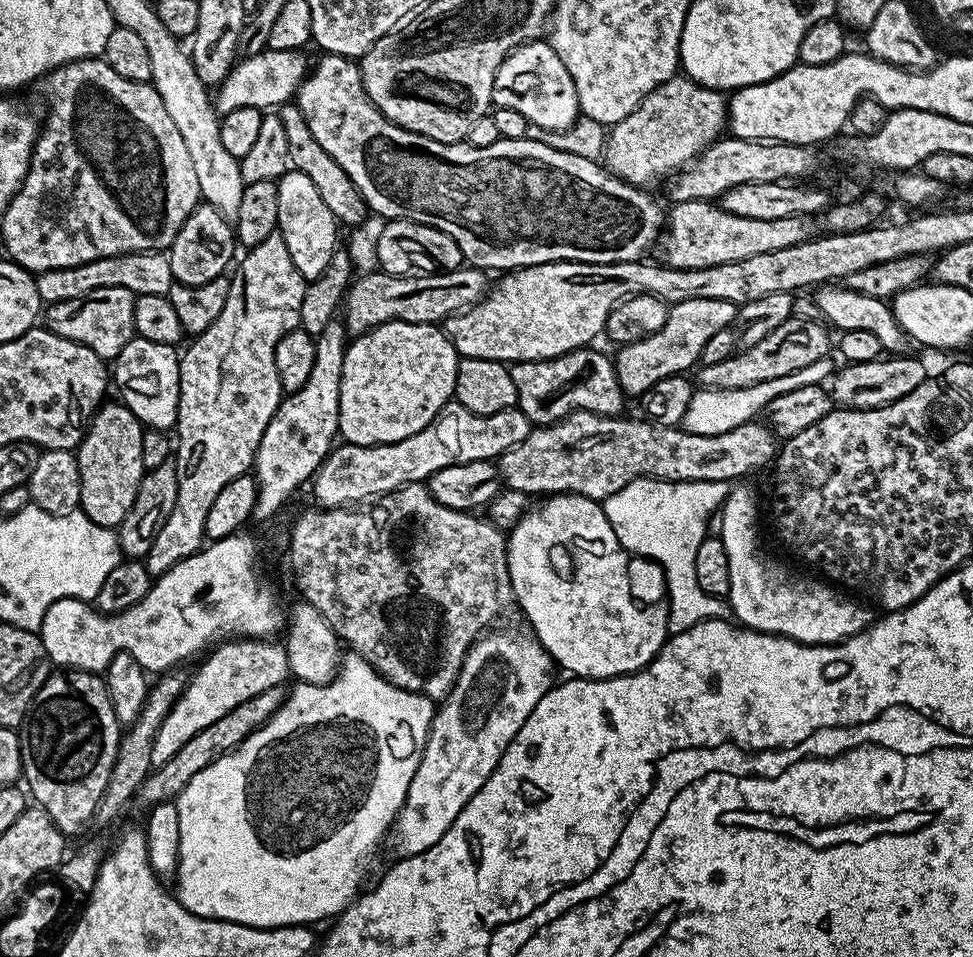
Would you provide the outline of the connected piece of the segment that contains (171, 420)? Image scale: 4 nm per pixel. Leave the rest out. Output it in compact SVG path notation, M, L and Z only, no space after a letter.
M136 336L130 342L126 342L126 346L122 346L122 354L118 354L111 365L110 376L114 381L114 388L120 391L119 399L138 417L141 424L152 430L175 429L180 397L180 356L176 348Z

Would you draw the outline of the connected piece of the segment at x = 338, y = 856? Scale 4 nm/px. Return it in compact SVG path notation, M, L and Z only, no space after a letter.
M355 654L341 659L336 677L329 684L297 683L289 691L287 700L254 734L222 758L218 758L206 770L198 770L194 778L185 786L175 801L178 810L179 837L178 856L174 880L174 895L182 907L198 914L202 918L214 918L226 922L242 922L246 926L273 928L291 924L315 925L315 920L327 921L335 918L356 899L361 891L364 871L372 860L372 851L381 847L391 827L396 823L400 807L404 805L406 794L410 790L410 778L418 770L418 762L424 753L428 741L428 730L434 715L433 701L419 692L408 692L379 676L367 662Z

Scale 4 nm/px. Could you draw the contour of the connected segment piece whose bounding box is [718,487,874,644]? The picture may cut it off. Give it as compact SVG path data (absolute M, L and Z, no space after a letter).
M733 487L718 513L718 524L719 520L718 535L722 546L726 546L726 558L730 558L730 590L726 599L732 605L732 616L743 627L753 628L756 632L769 632L775 636L789 636L799 644L840 644L843 640L866 631L872 623L873 609L855 595L842 594L839 587L820 578L807 580L804 576L795 576L786 565L764 557L764 552L760 549L760 508L750 489Z

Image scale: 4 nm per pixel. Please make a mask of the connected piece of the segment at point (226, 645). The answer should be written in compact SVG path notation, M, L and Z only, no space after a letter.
M233 638L213 647L206 659L196 673L191 673L187 688L162 722L154 738L153 765L159 766L174 758L198 730L206 730L210 722L218 722L222 714L230 714L230 710L246 702L246 698L254 698L254 694L262 694L262 690L270 690L270 686L284 684L290 676L283 643L268 638Z

